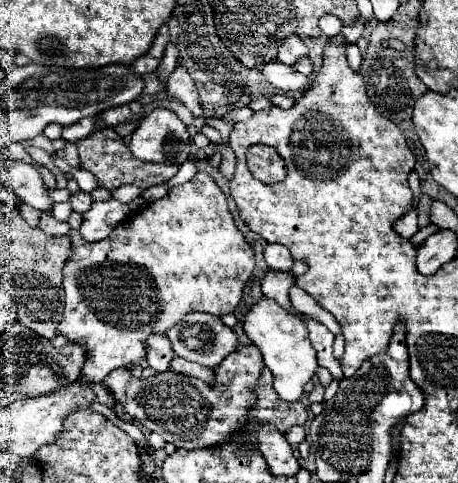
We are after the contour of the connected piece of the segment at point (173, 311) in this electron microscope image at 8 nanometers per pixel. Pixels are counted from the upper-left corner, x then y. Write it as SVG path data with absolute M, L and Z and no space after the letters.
M197 173L193 179L189 179L187 183L181 183L181 185L175 185L167 197L163 199L157 199L157 201L151 201L147 207L139 209L137 213L129 215L129 219L125 219L125 223L119 223L117 225L117 231L113 231L113 235L101 239L101 241L95 241L95 243L89 243L81 237L79 231L69 231L69 237L71 237L71 247L73 247L73 253L69 257L69 261L65 263L63 267L63 289L65 289L65 309L63 309L63 319L61 323L57 325L57 333L63 335L67 339L67 343L75 343L79 347L85 349L85 365L81 369L81 377L77 379L77 383L81 385L91 385L91 383L101 383L105 379L105 375L109 375L109 371L113 369L119 369L119 367L129 367L129 365L135 365L139 363L143 357L145 357L145 339L149 335L155 335L155 333L165 333L169 327L173 327L185 313L189 311L205 311L205 313L213 313L217 317L221 315L227 315L227 313L233 313L233 309L239 305L241 301L241 295L243 295L243 287L255 267L255 259L253 259L253 247L245 241L243 233L237 229L235 221L233 221L233 215L229 213L227 209L227 197L223 195L223 191L217 187L217 183L207 175L207 173Z

